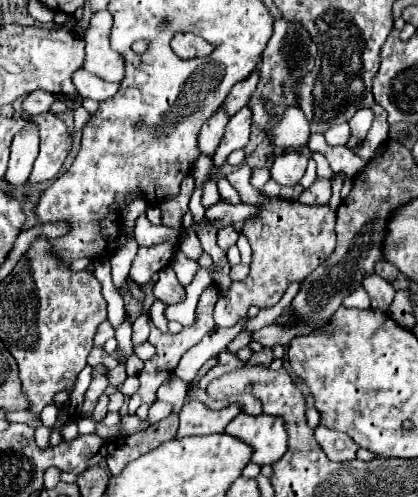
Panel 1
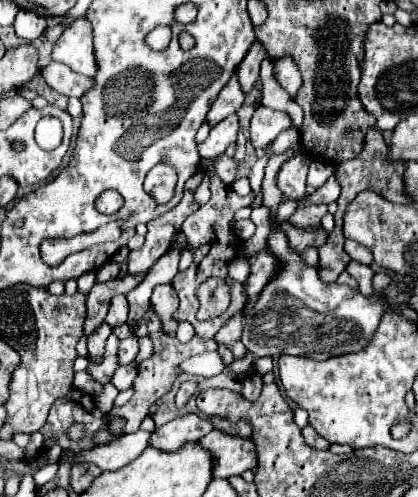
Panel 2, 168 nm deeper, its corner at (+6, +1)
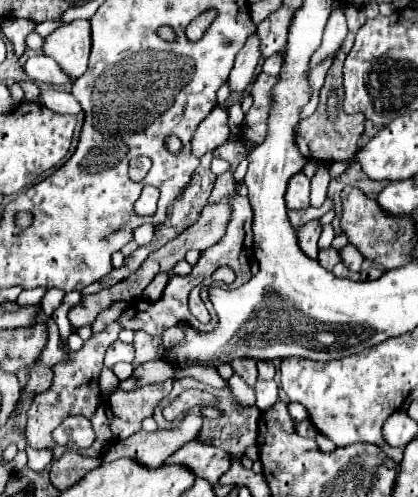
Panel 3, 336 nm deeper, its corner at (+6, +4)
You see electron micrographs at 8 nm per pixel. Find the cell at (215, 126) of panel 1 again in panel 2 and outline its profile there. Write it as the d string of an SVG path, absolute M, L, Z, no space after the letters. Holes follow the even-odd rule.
M232 75L230 83L226 83L224 91L218 95L218 99L214 101L214 105L210 107L210 113L208 113L208 121L210 125L214 127L218 121L222 121L224 117L236 113L244 103L244 91L242 91L242 85L238 83L238 77Z

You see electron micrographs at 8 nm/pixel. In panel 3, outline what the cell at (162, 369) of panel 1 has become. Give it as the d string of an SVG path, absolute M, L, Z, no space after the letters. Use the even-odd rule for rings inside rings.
M174 378L162 384L146 384L132 392L114 392L108 398L106 414L114 440L126 440L142 428L142 420L152 416L154 406L170 394Z

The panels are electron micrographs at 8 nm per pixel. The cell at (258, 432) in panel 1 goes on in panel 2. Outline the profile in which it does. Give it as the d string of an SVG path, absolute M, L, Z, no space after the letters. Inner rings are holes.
M210 431L198 439L198 445L206 447L206 451L214 455L214 477L220 479L242 475L246 469L254 469L258 463L252 439L240 439L222 431Z

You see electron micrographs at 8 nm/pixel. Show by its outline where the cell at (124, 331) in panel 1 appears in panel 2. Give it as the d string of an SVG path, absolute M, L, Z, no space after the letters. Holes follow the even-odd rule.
M116 295L112 299L106 323L110 323L110 327L116 327L116 325L126 323L126 319L128 319L128 301L126 301L124 295Z

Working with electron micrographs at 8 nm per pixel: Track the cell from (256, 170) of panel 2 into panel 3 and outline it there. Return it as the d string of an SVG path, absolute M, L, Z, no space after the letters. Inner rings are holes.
M334 2L332 4L332 14L330 14L326 30L324 30L322 44L311 58L309 72L312 67L318 65L323 59L332 56L344 38L346 38L346 18L342 16L340 2Z

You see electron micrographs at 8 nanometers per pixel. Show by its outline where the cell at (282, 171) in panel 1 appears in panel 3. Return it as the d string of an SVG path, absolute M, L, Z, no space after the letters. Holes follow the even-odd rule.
M298 172L288 182L286 192L286 206L288 208L306 208L308 206L308 194L310 194L310 180L304 172Z

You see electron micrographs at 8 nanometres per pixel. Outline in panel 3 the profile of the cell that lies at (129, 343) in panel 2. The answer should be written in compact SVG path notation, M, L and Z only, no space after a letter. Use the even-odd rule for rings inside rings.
M116 340L116 342L108 348L104 364L106 364L108 368L112 368L112 366L118 364L118 362L132 362L132 360L134 360L134 346Z

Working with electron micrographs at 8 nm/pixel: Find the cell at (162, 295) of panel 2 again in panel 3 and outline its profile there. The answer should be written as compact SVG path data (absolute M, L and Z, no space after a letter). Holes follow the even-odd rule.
M158 274L158 276L156 276L156 278L146 286L144 298L146 298L146 300L150 300L150 302L160 300L160 296L162 296L162 292L164 292L164 288L166 288L168 280L170 280L170 276L168 276L168 274Z

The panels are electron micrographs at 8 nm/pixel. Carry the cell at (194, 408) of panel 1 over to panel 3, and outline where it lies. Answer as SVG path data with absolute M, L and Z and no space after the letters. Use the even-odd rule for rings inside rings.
M186 416L178 428L172 430L156 430L156 432L136 432L134 436L126 438L110 446L110 450L102 456L104 462L118 460L118 458L136 458L140 464L150 468L162 466L166 458L170 458L182 444L194 440L202 428L202 416Z

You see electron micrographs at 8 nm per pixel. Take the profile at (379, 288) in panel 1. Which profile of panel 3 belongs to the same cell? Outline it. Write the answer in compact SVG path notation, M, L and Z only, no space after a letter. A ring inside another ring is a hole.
M348 244L346 248L340 250L340 256L342 256L342 262L346 264L348 270L352 270L352 272L360 272L360 266L362 266L362 262L364 262L364 256L358 252L356 246Z

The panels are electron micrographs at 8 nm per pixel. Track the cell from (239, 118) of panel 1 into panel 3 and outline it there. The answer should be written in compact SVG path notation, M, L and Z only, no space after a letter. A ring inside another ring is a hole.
M214 108L196 128L192 138L192 152L194 156L204 156L206 152L214 152L218 146L230 140L230 126L228 126L228 110Z

